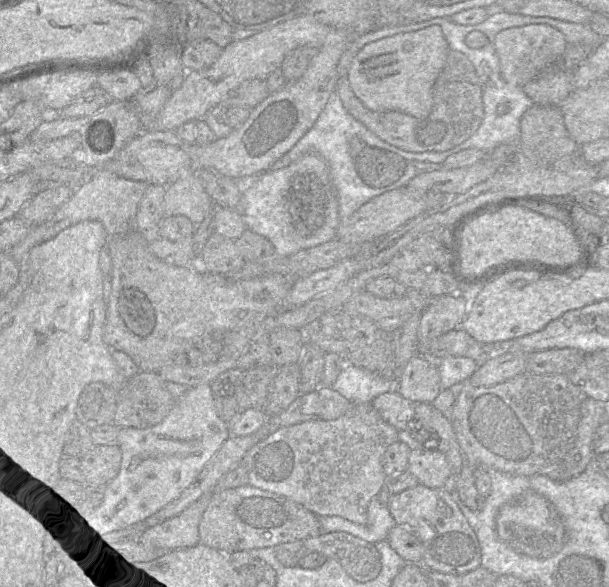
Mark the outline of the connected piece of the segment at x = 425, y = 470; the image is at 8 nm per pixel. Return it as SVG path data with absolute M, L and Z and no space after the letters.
M424 448L411 449L407 471L414 475L419 483L431 489L444 488L450 476L450 466L446 456L440 451Z

